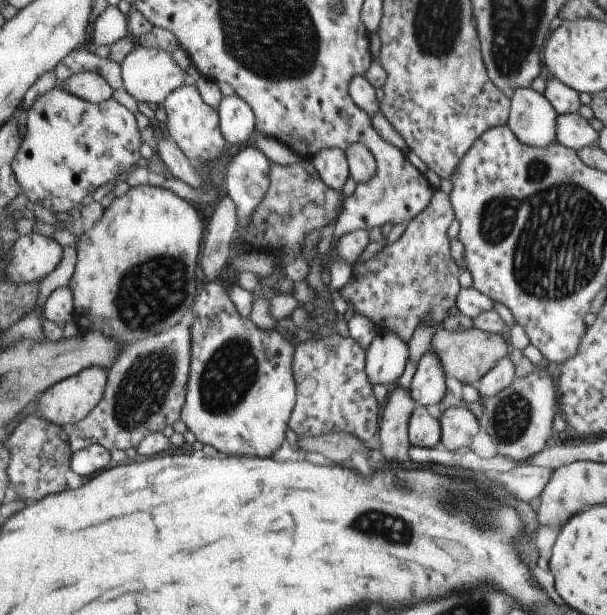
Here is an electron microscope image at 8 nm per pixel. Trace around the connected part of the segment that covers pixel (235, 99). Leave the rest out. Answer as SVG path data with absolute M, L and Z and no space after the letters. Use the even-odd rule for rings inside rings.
M234 94L220 100L220 128L229 144L252 142L257 128L254 109L240 95Z

